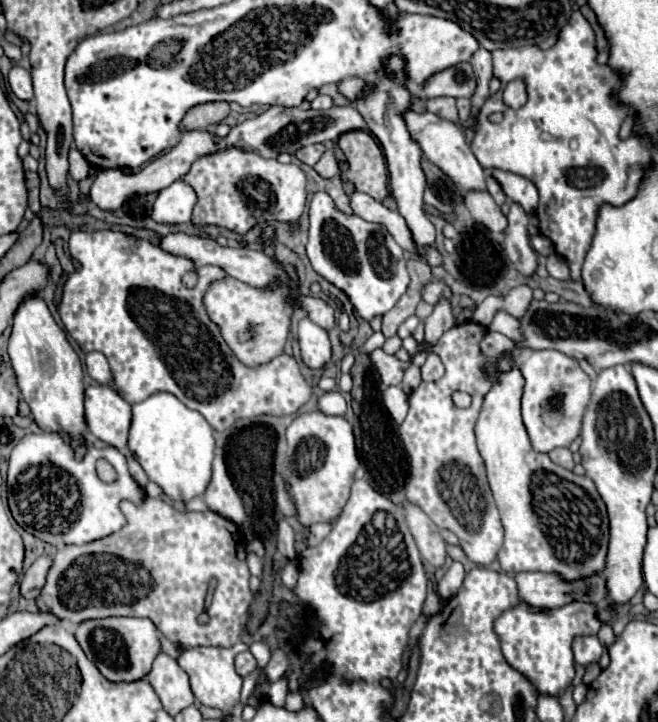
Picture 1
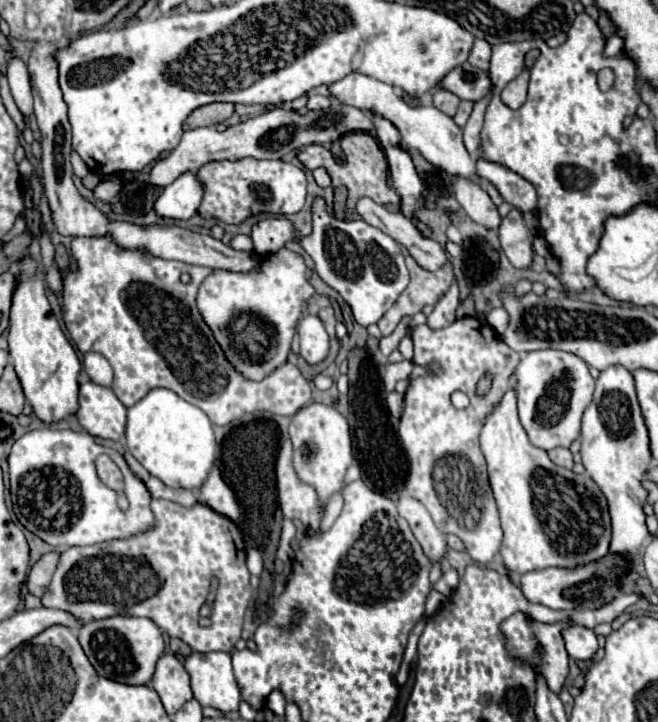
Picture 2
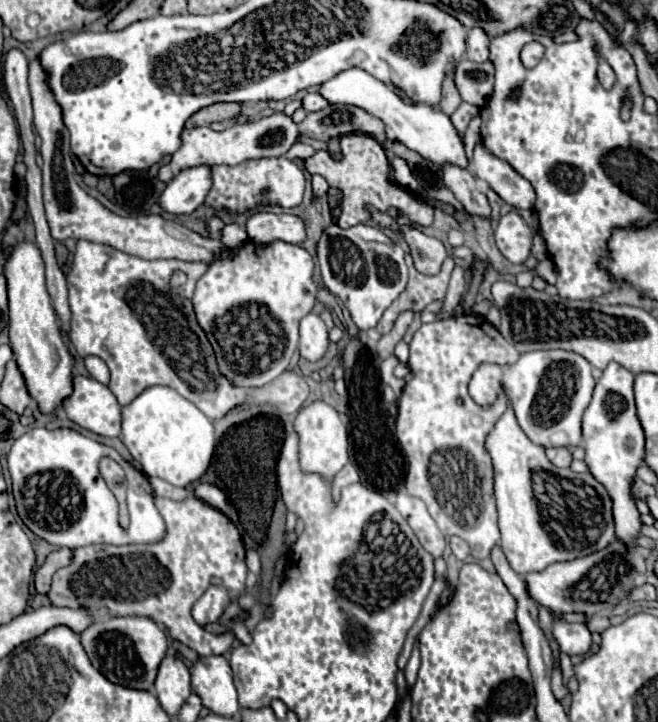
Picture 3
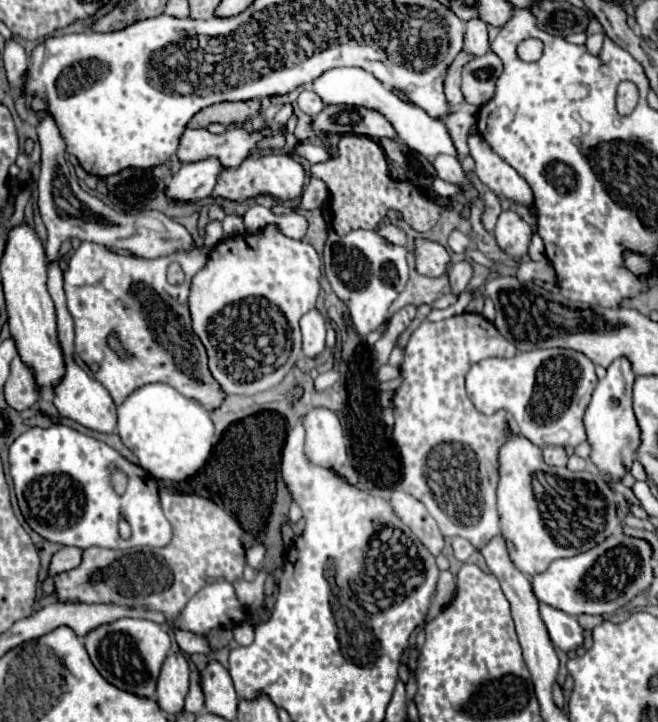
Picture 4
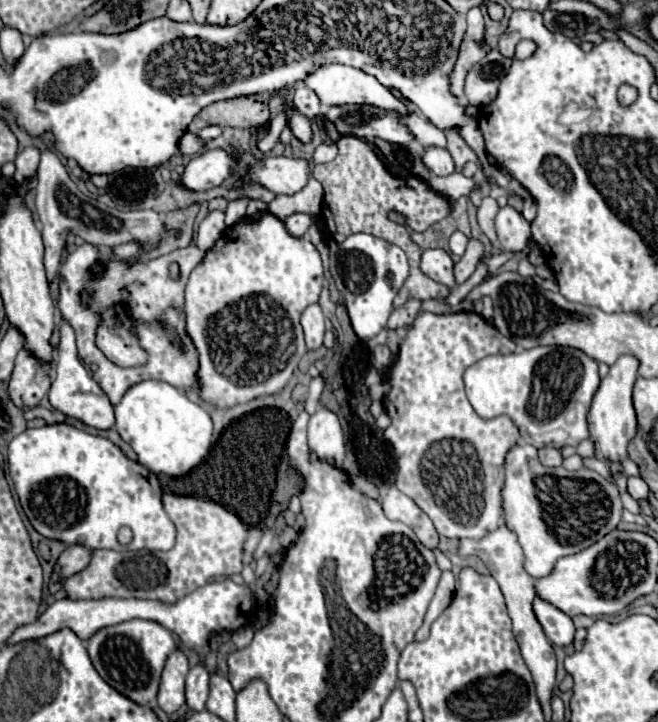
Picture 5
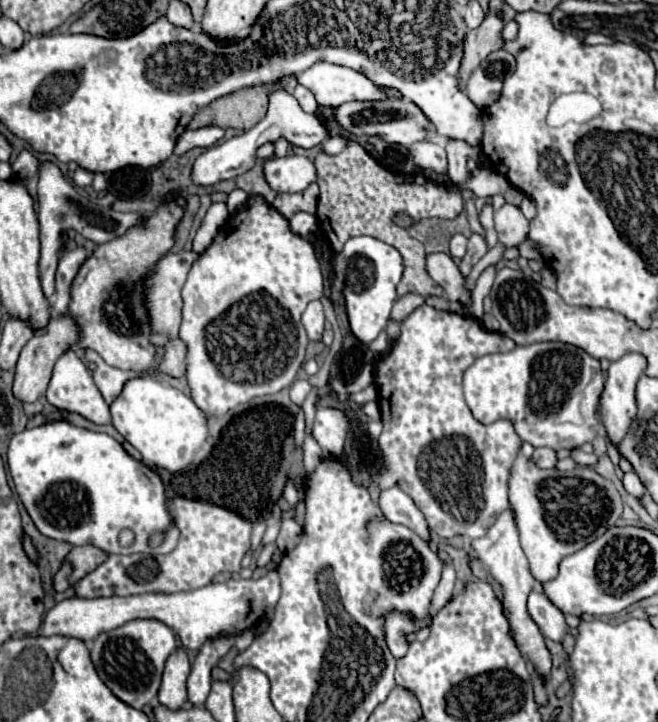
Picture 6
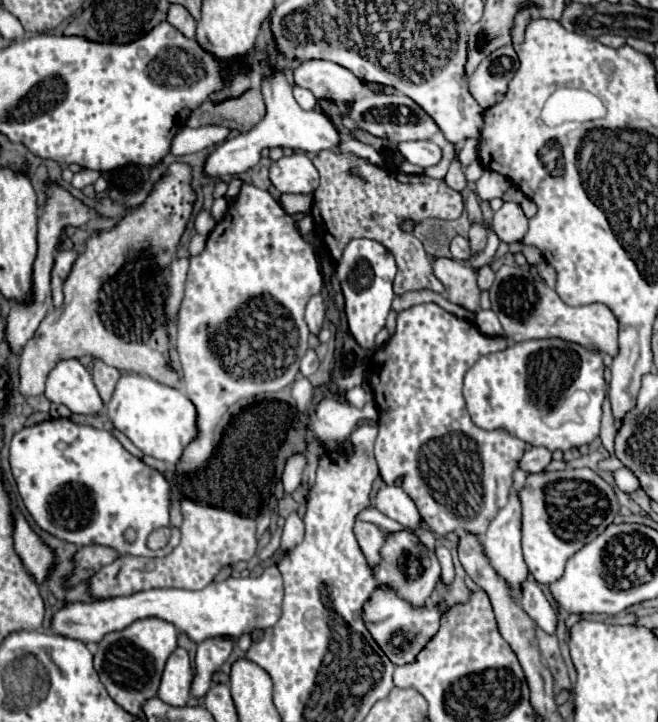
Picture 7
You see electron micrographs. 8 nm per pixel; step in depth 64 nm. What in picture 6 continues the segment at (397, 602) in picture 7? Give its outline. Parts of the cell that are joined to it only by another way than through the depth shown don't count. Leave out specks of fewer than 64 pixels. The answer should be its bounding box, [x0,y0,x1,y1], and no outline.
[384,610,432,660]

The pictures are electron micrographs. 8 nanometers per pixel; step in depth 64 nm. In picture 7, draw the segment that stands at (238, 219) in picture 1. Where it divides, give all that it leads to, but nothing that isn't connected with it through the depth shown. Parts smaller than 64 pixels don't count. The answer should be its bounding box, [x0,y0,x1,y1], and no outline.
[270,152,318,194]

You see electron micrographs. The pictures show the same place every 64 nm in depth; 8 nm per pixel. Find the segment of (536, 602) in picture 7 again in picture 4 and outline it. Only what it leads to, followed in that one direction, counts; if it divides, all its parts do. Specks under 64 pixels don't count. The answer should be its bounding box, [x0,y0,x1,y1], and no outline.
[540,604,582,652]

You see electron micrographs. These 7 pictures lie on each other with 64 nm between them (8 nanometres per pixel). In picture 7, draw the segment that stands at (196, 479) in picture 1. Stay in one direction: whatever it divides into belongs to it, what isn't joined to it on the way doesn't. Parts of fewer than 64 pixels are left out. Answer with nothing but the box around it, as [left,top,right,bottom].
[106,374,196,466]

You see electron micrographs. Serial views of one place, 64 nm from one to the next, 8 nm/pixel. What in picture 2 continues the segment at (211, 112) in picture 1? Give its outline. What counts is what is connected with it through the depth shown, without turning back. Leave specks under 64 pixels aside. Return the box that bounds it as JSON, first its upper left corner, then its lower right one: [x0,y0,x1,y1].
[186,104,234,128]

